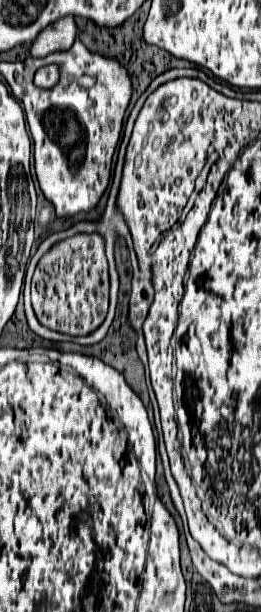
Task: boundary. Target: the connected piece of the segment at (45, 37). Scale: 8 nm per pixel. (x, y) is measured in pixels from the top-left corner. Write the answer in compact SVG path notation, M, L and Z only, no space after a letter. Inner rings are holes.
M63 17L49 27L45 27L35 43L31 45L31 55L33 57L45 57L55 51L67 51L75 39L79 37L79 29L73 17Z

